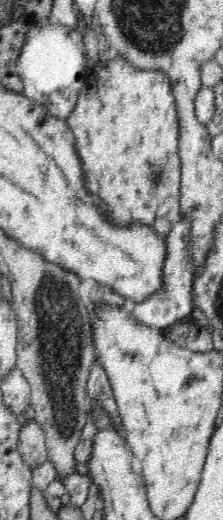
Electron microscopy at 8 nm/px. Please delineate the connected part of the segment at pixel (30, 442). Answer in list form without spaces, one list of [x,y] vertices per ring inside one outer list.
[[[27,420],[20,427],[18,435],[18,453],[23,462],[31,469],[43,464],[47,458],[47,447],[44,440],[45,432],[37,420]]]

